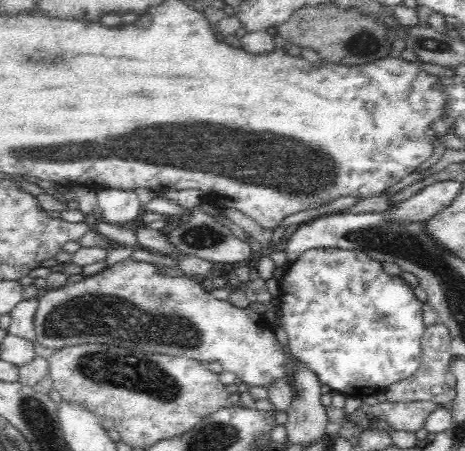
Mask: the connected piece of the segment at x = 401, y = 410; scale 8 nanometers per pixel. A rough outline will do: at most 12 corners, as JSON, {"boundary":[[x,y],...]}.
{"boundary":[[379,402],[362,406],[395,431],[417,433],[437,404]]}

